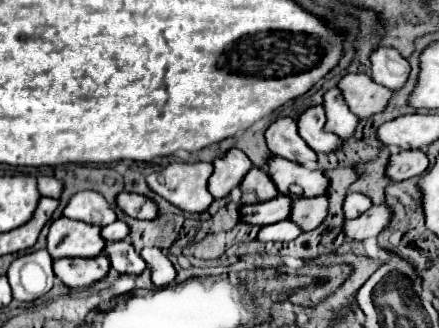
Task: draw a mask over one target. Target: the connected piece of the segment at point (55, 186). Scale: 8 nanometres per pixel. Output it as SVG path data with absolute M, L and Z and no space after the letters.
M38 177L38 189L42 191L42 195L46 197L54 197L54 199L60 199L62 195L62 189L64 189L64 183L58 181L56 177Z

